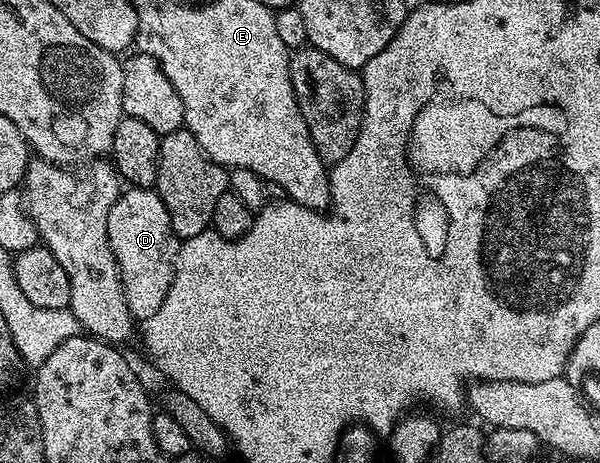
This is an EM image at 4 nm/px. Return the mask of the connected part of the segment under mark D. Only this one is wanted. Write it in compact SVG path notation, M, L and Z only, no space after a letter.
M128 188L121 193L108 213L108 239L133 319L154 316L154 312L162 308L166 292L170 292L178 249L178 239L172 231L166 204L162 204L155 189Z

